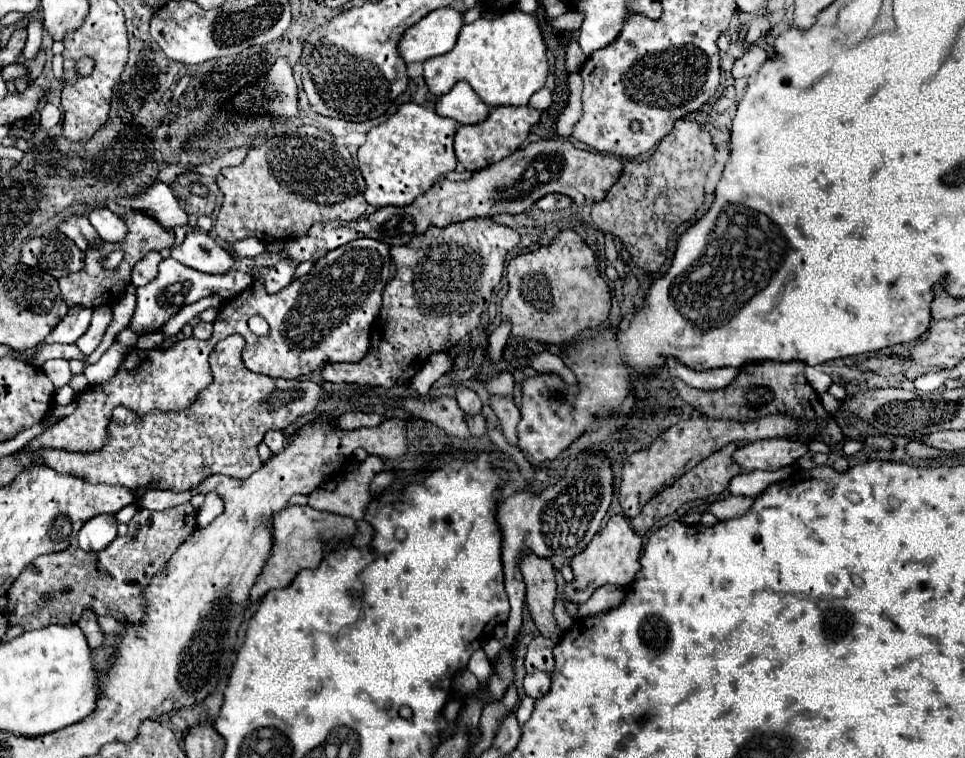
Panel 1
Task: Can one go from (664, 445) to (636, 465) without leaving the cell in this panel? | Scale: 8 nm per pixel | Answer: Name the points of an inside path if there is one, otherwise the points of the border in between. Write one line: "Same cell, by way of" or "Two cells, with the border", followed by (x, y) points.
Same cell, by way of (640, 465)

